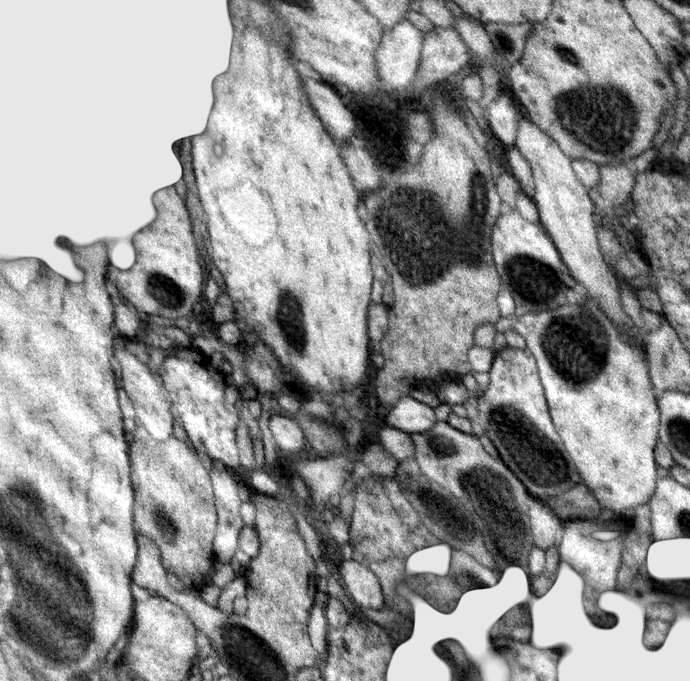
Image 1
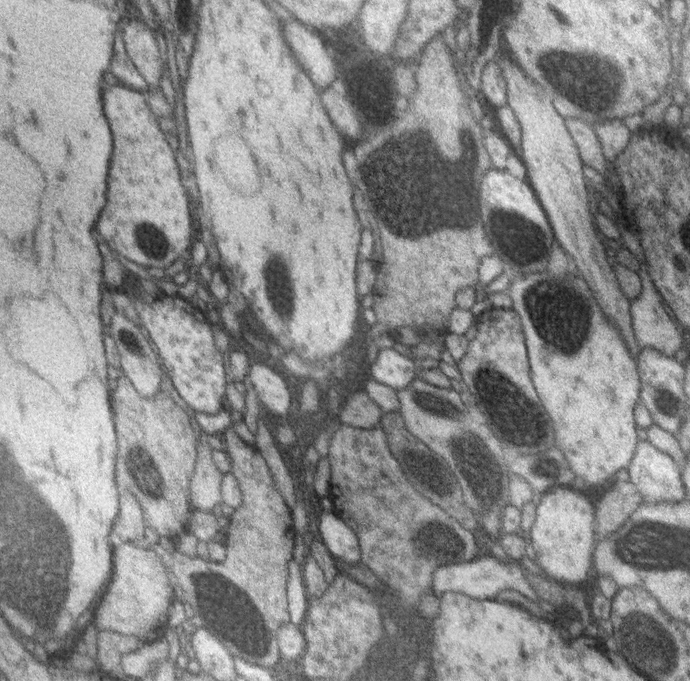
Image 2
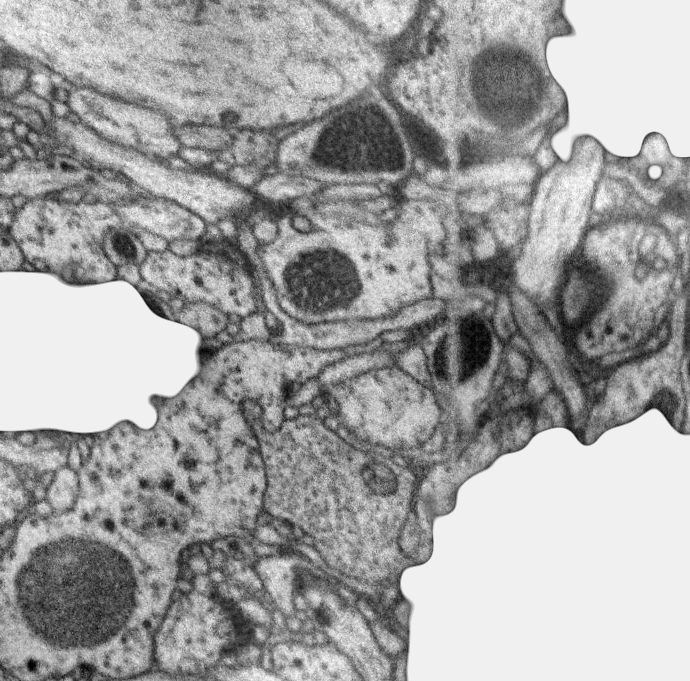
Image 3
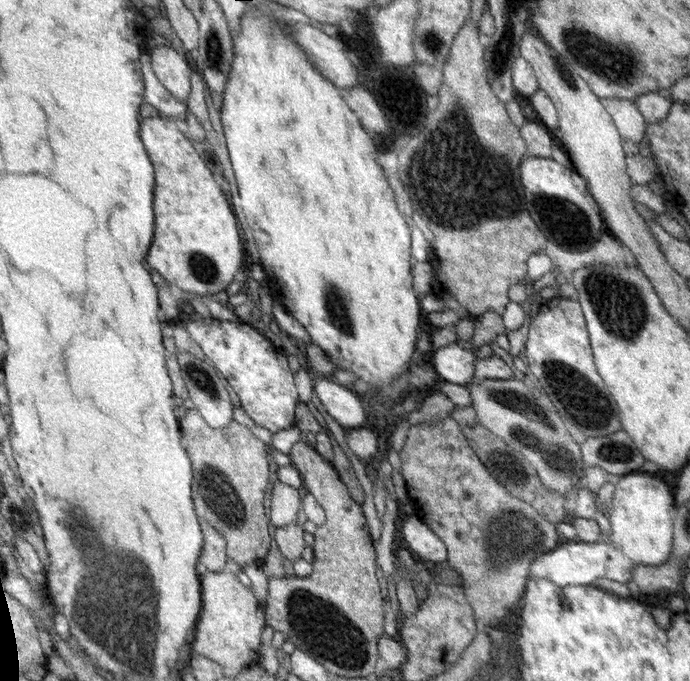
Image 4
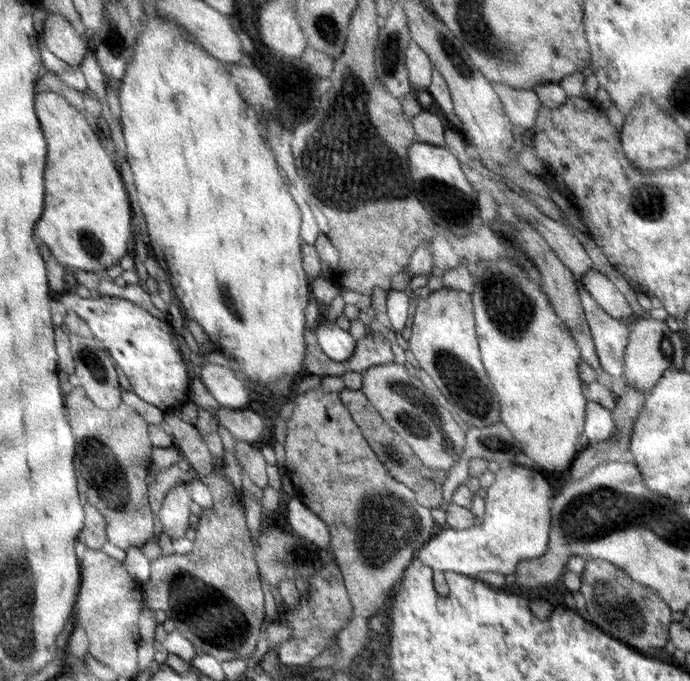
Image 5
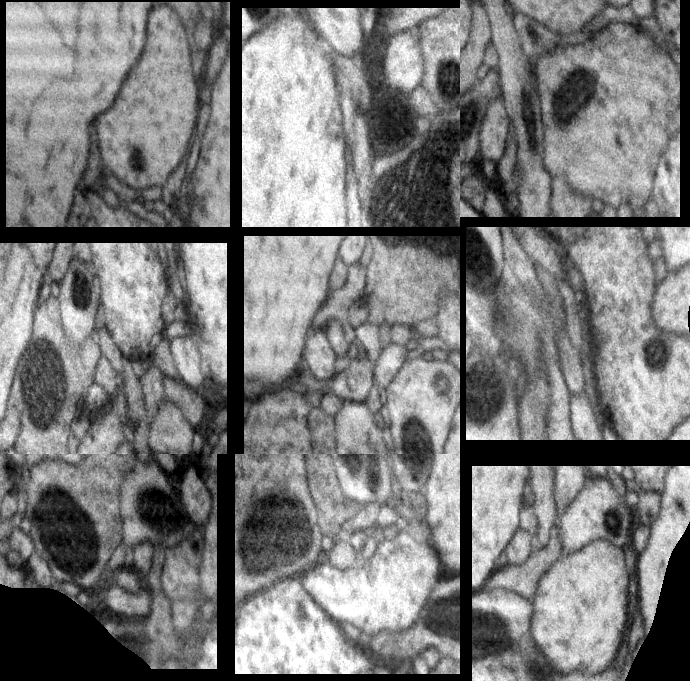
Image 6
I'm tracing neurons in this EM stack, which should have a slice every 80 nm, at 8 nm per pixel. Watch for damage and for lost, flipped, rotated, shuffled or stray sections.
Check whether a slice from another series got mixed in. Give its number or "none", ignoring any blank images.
3

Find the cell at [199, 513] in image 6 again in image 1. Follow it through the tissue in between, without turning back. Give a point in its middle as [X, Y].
[361, 585]

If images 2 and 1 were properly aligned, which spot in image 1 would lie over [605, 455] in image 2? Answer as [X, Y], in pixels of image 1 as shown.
[625, 492]

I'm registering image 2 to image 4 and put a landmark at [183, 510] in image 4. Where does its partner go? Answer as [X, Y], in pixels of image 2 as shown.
[106, 481]

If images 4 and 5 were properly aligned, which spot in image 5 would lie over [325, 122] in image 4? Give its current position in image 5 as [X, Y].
[219, 101]

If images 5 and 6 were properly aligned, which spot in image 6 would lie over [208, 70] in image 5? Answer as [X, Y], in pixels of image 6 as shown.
[327, 60]

